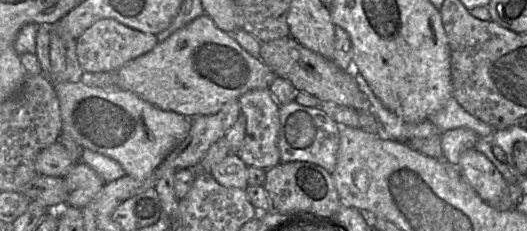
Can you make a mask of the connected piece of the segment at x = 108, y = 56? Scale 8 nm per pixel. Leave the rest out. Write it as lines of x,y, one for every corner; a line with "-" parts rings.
104,18
77,38
76,53
84,72
116,72
127,62
151,51
158,43
155,34
132,29
112,18

